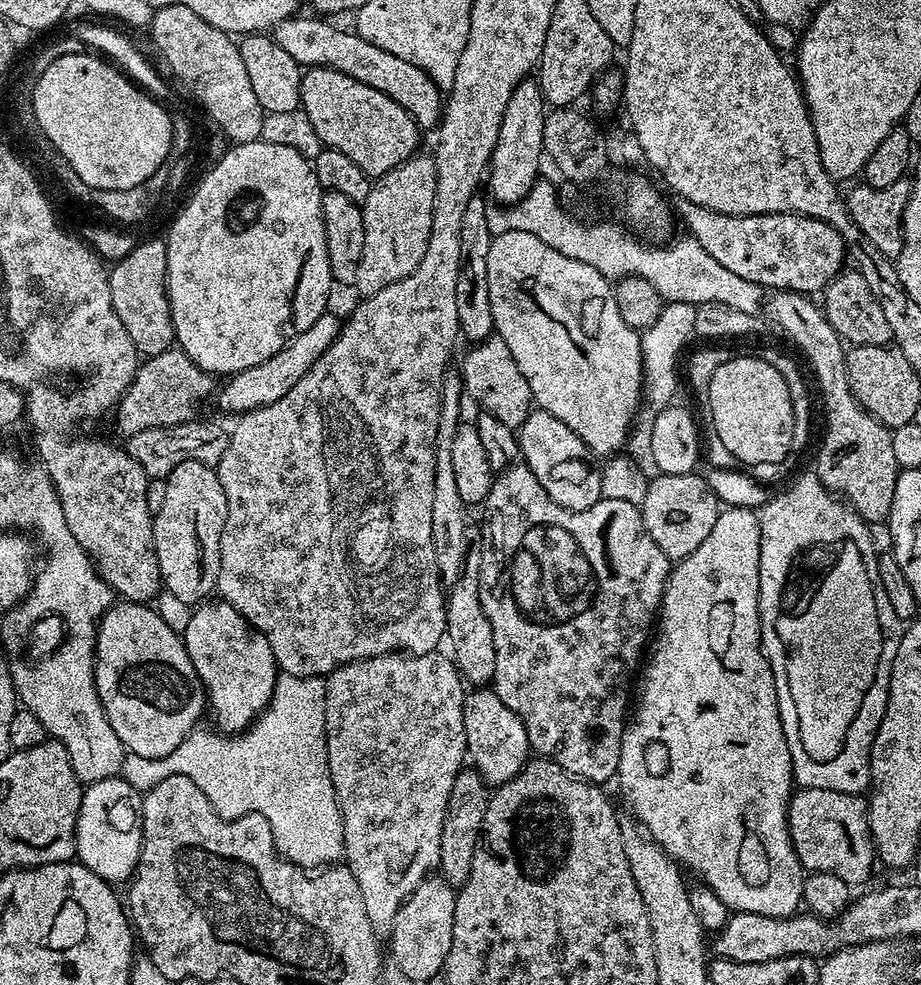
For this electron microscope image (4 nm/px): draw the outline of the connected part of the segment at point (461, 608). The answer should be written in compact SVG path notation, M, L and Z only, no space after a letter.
M469 547L468 561L460 573L458 582L447 591L446 633L447 643L452 643L451 659L454 661L461 677L472 686L491 685L496 669L494 658L494 630L490 630L490 618L486 618L486 610L482 610L480 597L480 558L479 547Z

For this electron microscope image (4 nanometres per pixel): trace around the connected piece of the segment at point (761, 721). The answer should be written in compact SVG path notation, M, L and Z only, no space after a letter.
M725 507L718 514L718 522L714 522L714 526L710 530L710 534L706 534L706 539L702 541L702 546L698 546L698 550L694 550L694 554L690 554L684 560L679 561L669 571L668 585L664 591L664 603L660 605L658 613L658 632L660 628L660 637L656 640L656 649L647 657L648 669L644 672L644 685L640 688L640 705L635 705L634 715L631 717L630 723L625 727L624 737L620 745L622 746L622 754L620 755L620 766L618 769L618 781L620 780L620 788L624 791L624 800L628 803L627 811L642 825L645 832L651 836L652 841L668 855L668 859L677 865L683 866L685 869L693 868L698 875L704 876L703 883L710 890L714 890L714 894L718 898L722 898L722 902L732 912L757 912L758 914L766 914L770 908L786 908L788 904L794 905L794 902L802 902L803 898L803 882L806 875L800 859L796 857L796 851L792 845L792 839L788 833L788 802L794 791L794 781L792 779L792 759L790 758L790 746L786 742L786 734L782 730L782 718L778 710L778 694L774 686L774 674L768 665L768 659L764 656L764 649L760 646L760 621L762 613L758 610L758 554L760 553L760 517L751 508L730 508Z

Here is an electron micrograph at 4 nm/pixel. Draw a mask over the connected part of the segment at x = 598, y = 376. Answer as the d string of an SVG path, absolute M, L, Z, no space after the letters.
M510 232L501 236L493 236L487 245L487 250L486 278L490 282L490 311L494 314L495 335L500 336L502 342L506 342L506 346L510 346L510 354L518 370L522 370L522 378L530 382L535 407L541 412L554 414L558 422L566 422L566 426L570 426L570 430L574 430L574 434L578 434L578 438L582 438L582 442L586 442L588 449L597 457L608 458L619 453L625 447L630 435L630 425L637 419L635 418L636 411L639 410L640 404L642 406L645 387L643 354L640 345L641 333L635 328L626 326L622 313L618 311L613 285L602 274L598 274L593 267L566 258L532 233Z

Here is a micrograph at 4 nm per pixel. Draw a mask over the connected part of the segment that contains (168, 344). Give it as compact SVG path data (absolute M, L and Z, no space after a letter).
M163 239L148 240L137 243L126 258L115 261L108 273L110 282L110 298L114 302L114 310L118 318L122 318L122 326L126 326L126 334L130 334L130 342L134 342L137 353L141 357L157 356L173 347L176 331L172 321L172 311L168 301L168 245Z

